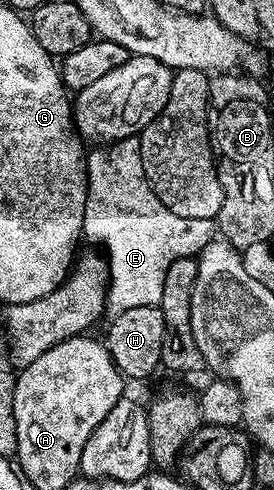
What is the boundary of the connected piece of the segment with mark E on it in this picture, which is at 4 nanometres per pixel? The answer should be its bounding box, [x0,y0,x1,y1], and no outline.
[82,136,218,314]

